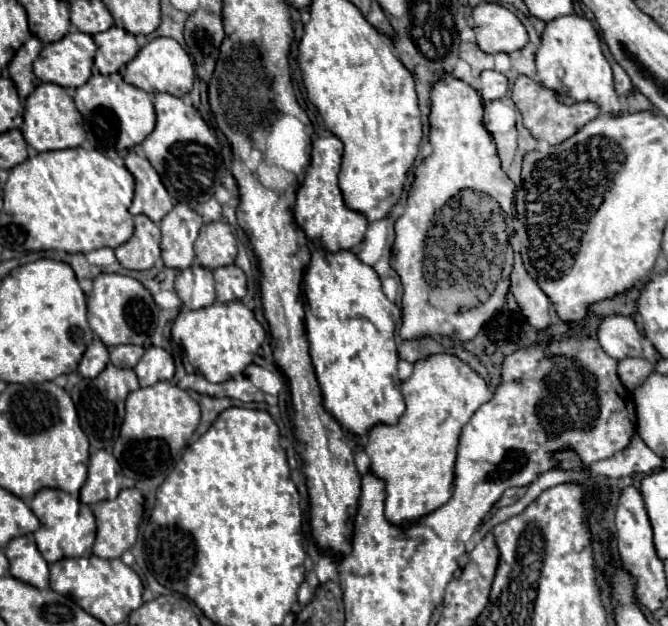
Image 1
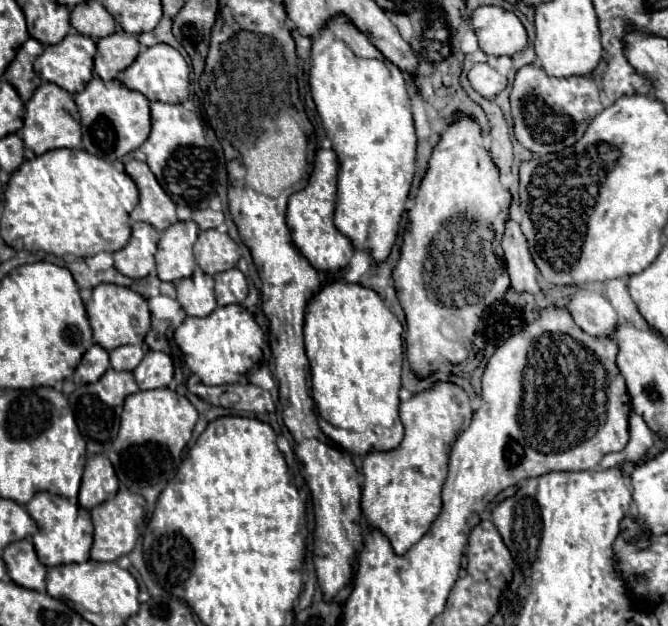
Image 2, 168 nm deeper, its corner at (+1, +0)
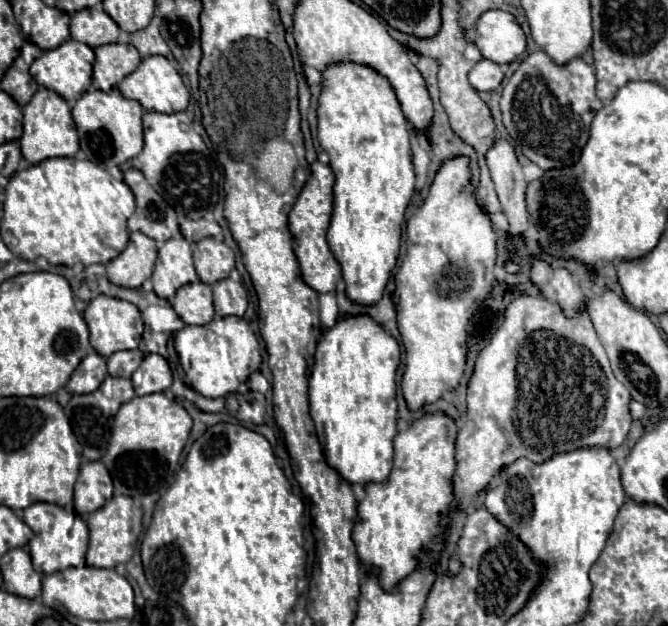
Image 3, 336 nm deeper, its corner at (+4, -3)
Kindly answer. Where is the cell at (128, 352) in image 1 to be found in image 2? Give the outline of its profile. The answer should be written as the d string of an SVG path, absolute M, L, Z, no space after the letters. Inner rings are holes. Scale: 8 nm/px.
M123 345L123 347L117 347L109 353L111 357L111 367L115 371L133 371L141 359L143 359L143 349L139 345Z

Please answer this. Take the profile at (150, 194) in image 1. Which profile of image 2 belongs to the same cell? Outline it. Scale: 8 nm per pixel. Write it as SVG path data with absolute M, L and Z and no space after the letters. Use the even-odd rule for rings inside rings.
M131 159L125 163L125 171L139 189L139 205L131 211L131 219L149 223L157 231L163 231L169 225L173 225L177 221L175 203L169 199L169 195L157 183L157 179L151 173L151 169L147 167L147 163Z

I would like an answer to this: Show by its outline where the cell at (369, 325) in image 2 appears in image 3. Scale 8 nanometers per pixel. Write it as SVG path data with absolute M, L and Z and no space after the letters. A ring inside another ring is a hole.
M370 314L344 316L332 328L326 328L316 344L314 366L310 374L310 416L322 444L326 462L350 484L384 482L392 470L392 440L398 432L396 418L396 368L400 364L400 344Z

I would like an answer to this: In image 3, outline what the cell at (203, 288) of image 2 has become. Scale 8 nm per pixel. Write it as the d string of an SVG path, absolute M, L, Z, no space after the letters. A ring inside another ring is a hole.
M200 280L178 288L170 304L186 324L208 324L214 316L212 288Z

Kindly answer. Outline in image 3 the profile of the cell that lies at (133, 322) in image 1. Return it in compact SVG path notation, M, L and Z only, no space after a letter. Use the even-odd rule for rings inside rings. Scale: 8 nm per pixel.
M100 294L88 302L83 317L88 324L88 330L90 330L90 344L100 356L110 356L118 350L138 348L142 332L144 332L144 320L140 316L140 310L134 304L120 300L120 298Z

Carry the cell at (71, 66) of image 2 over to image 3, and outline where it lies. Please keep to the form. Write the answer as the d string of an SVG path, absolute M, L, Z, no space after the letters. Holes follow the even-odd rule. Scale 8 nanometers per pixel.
M70 38L68 42L60 44L58 48L46 50L36 62L32 62L30 70L38 84L46 86L48 90L54 90L68 102L74 102L92 84L92 62L94 62L94 50L88 44L82 44L82 42Z

